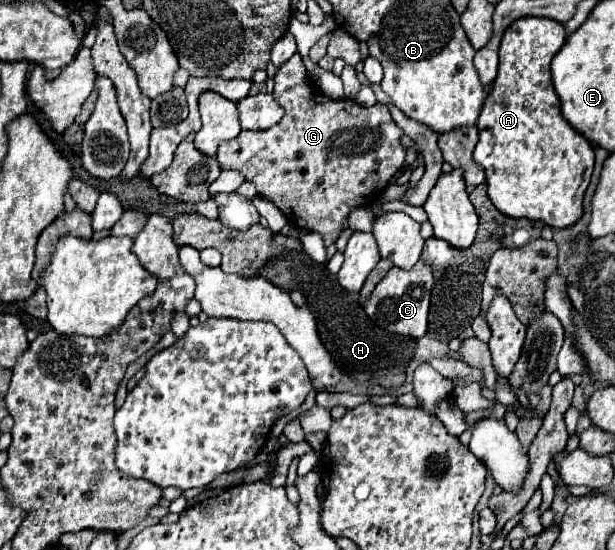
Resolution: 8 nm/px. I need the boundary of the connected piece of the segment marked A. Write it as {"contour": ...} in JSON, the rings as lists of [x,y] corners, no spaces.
{"contour":[[[520,18],[506,30],[498,78],[482,106],[480,142],[474,150],[474,160],[486,170],[488,198],[502,214],[540,220],[558,230],[582,218],[582,200],[594,168],[592,144],[562,118],[552,84],[550,62],[564,42],[564,26],[546,18]]]}

